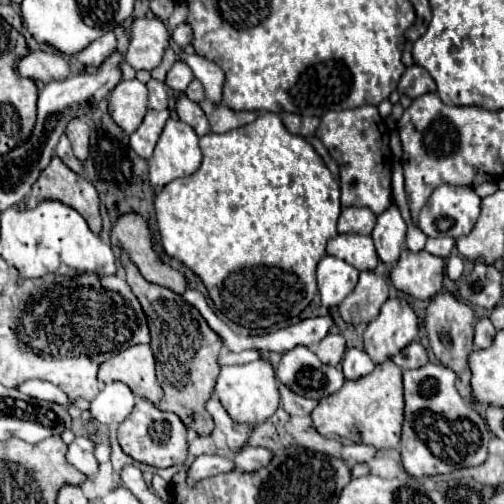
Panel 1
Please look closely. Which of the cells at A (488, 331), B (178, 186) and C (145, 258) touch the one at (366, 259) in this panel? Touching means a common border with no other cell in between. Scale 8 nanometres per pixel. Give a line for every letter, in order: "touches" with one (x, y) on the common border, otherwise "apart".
A: apart
B: touches (327, 241)
C: apart

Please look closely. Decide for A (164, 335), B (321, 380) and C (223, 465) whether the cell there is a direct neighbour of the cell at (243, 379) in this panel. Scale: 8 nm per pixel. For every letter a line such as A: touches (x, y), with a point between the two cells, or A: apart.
A: touches (216, 379)
B: touches (274, 373)
C: apart

